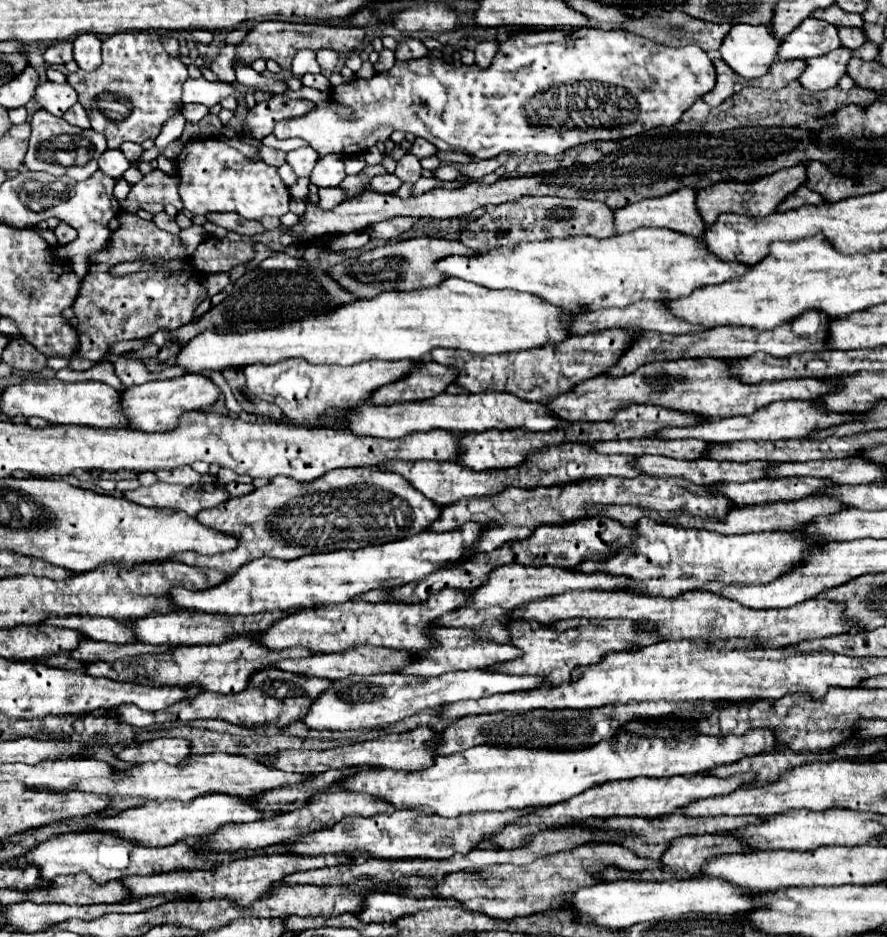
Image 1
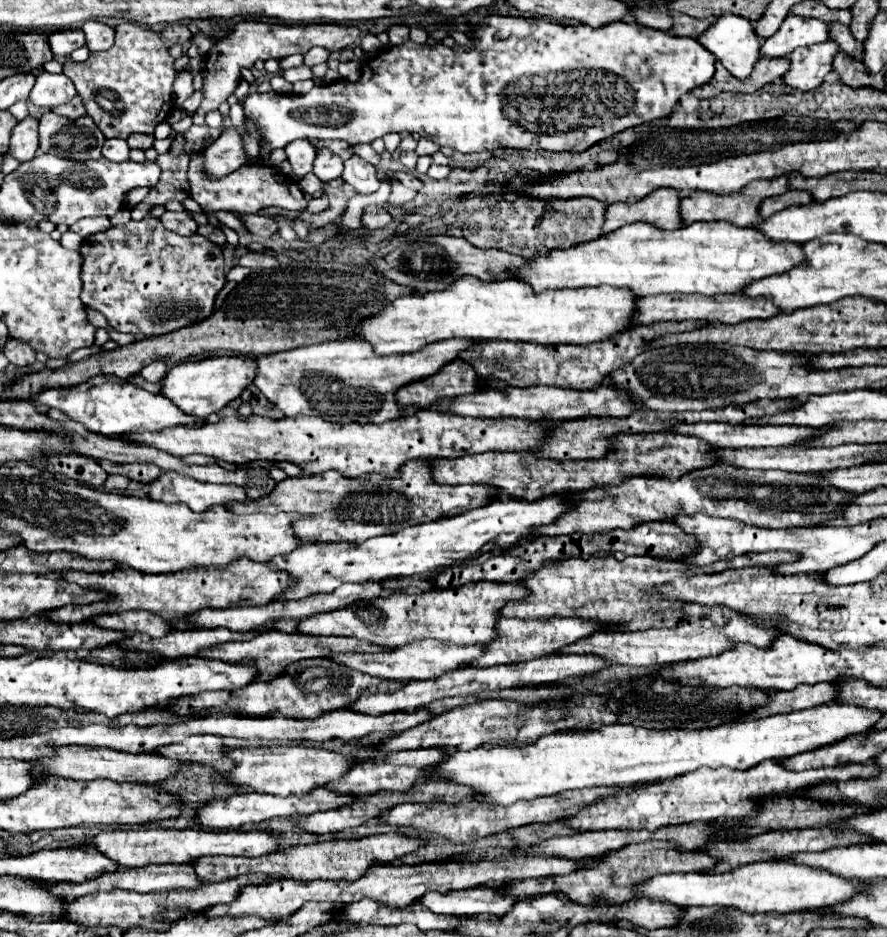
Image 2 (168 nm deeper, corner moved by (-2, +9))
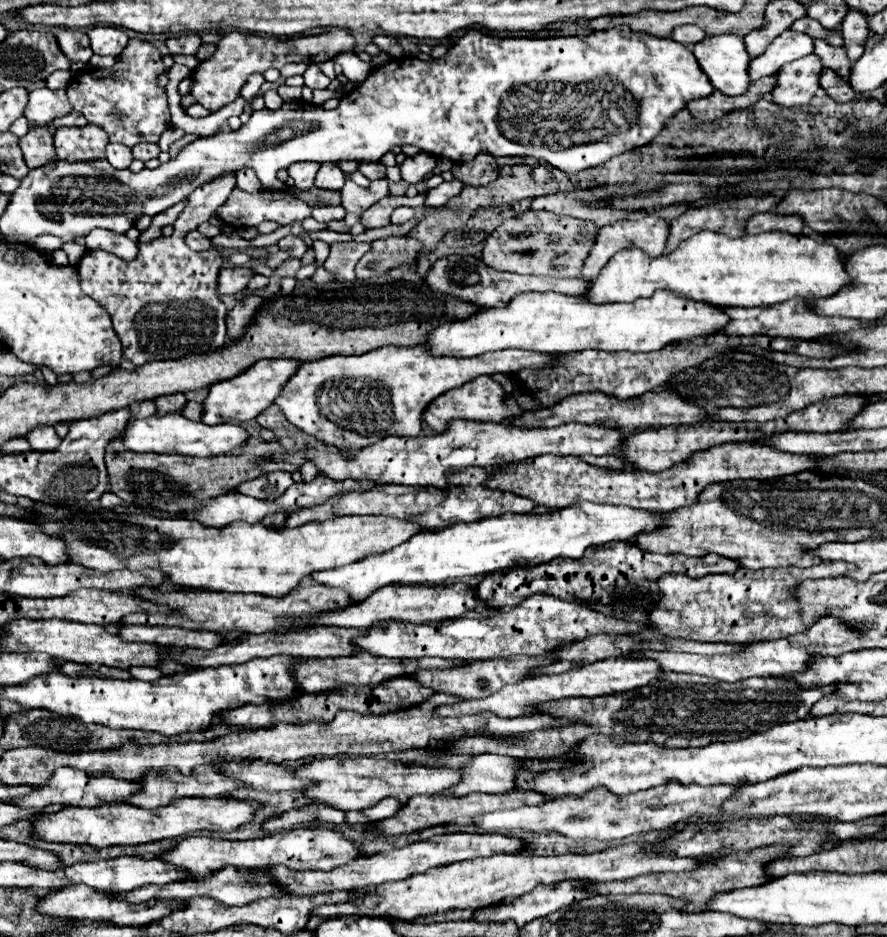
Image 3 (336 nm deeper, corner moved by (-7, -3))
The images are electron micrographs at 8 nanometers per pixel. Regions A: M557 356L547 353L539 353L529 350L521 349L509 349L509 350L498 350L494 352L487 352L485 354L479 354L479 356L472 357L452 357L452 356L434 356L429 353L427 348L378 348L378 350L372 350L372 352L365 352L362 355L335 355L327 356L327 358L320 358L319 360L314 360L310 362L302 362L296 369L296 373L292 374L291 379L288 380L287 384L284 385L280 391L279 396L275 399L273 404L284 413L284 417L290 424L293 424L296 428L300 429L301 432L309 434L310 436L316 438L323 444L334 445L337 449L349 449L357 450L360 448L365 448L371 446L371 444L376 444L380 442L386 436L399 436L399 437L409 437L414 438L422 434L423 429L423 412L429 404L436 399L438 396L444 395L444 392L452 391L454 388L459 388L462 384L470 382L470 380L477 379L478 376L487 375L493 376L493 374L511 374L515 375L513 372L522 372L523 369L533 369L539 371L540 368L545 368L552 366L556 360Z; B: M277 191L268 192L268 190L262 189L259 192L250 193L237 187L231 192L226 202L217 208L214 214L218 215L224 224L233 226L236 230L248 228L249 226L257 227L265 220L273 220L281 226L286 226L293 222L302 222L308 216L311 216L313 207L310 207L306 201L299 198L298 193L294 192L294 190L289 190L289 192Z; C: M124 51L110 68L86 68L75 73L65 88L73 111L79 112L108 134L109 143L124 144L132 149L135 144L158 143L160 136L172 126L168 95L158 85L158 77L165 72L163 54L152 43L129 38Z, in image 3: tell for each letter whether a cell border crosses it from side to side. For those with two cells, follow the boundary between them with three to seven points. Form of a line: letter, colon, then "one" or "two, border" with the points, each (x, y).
A: one
B: one
C: one

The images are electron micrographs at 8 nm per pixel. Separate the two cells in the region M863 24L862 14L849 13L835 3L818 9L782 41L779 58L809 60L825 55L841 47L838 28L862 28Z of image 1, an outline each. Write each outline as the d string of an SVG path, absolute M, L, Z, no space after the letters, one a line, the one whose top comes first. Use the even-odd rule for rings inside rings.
M835 3L825 9L818 9L816 13L812 13L812 17L825 20L838 28L862 28L864 24L862 14L849 13Z
M807 17L782 41L780 60L809 60L841 47L838 27L816 17Z

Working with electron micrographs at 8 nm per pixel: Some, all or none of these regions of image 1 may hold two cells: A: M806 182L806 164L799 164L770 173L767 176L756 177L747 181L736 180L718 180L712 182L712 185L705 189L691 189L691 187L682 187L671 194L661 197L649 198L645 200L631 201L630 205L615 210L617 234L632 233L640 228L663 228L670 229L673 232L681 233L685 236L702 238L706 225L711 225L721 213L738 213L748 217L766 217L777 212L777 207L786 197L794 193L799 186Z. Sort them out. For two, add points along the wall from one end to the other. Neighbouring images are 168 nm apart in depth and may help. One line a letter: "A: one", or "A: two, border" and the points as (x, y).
A: two, border (697, 191), (696, 208), (706, 224)

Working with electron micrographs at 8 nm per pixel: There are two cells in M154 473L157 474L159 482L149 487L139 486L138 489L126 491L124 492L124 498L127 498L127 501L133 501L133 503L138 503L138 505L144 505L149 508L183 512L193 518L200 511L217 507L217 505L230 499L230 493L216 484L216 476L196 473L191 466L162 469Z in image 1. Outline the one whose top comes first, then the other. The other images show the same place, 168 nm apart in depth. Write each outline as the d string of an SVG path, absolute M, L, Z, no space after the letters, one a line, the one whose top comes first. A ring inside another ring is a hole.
M191 466L177 467L175 469L162 469L155 471L161 482L179 484L179 485L195 485L195 484L216 484L216 476L211 474L196 473Z
M159 482L124 492L127 501L149 508L169 509L195 517L200 511L217 507L230 499L230 493L217 484L179 485Z

